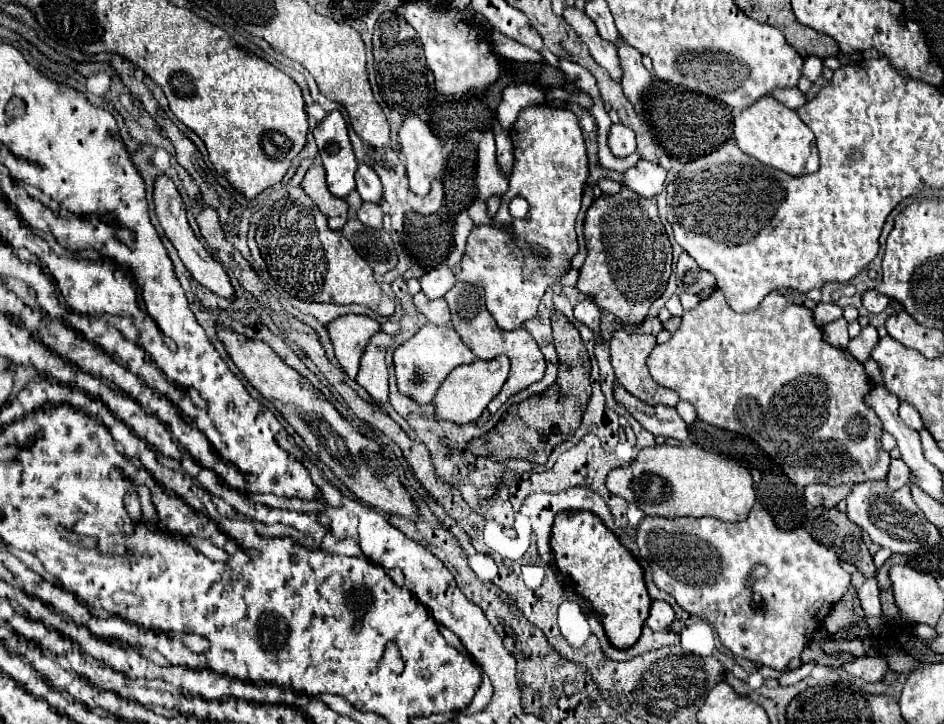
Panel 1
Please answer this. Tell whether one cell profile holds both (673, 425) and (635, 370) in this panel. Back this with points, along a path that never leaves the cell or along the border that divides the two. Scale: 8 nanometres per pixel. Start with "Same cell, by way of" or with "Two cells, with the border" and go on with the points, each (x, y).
Two cells, with the border (615, 381), (620, 382), (633, 397), (646, 404), (676, 407)

